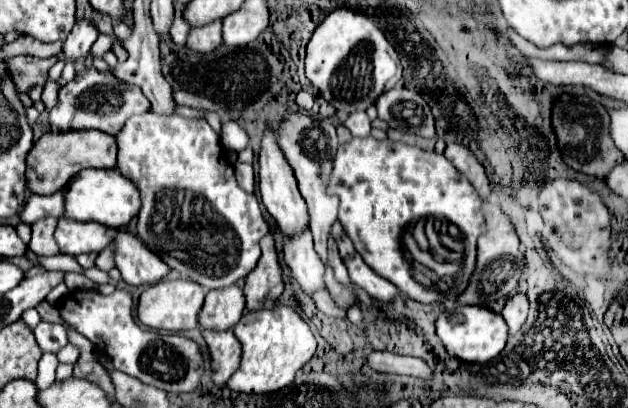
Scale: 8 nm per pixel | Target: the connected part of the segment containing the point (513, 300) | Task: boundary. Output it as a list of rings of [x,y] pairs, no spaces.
[[[514,293],[514,295],[510,295],[506,299],[504,309],[502,309],[502,317],[508,323],[510,336],[520,331],[520,327],[526,321],[526,315],[528,315],[528,297],[526,297],[526,293]]]

